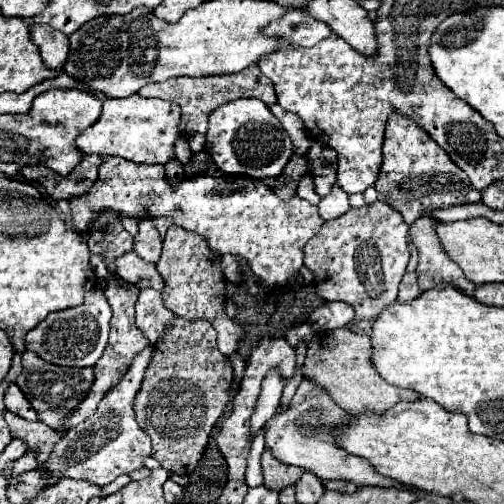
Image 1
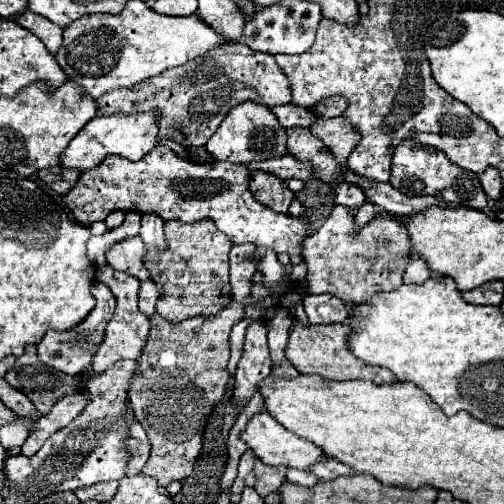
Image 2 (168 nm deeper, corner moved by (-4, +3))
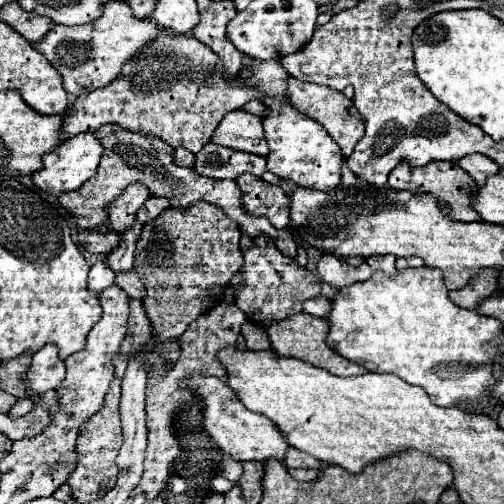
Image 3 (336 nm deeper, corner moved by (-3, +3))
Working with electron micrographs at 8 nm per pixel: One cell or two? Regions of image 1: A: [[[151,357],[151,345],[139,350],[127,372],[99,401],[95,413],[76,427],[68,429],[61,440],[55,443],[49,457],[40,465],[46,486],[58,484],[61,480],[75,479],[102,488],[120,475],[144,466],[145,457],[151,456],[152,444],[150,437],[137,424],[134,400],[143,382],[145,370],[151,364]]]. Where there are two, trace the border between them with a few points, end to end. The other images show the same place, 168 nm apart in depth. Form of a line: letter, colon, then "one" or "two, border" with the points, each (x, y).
A: one

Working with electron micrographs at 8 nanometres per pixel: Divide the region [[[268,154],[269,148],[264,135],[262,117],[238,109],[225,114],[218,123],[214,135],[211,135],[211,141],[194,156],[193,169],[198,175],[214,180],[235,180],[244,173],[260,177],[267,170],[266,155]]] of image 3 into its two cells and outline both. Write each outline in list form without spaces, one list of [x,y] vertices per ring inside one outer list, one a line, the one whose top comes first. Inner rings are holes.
[[[241,109],[225,114],[214,135],[211,135],[211,141],[226,146],[227,149],[240,150],[256,156],[266,157],[269,154],[262,117]]]
[[[212,141],[194,156],[193,169],[198,175],[214,180],[235,180],[244,173],[260,177],[267,170],[266,157],[227,149]]]

